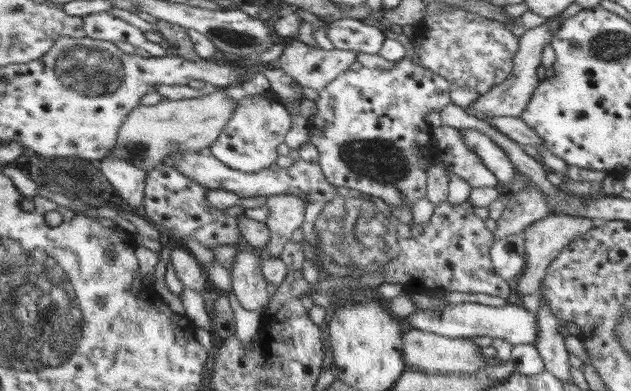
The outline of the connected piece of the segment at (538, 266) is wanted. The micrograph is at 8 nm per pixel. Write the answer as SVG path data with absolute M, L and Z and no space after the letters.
M549 214L545 218L533 221L533 224L523 229L526 265L517 279L516 291L525 294L537 294L541 286L543 277L547 273L547 267L575 238L579 238L583 232L587 232L589 228L595 228L600 223L585 217L574 217L571 215L555 215Z

